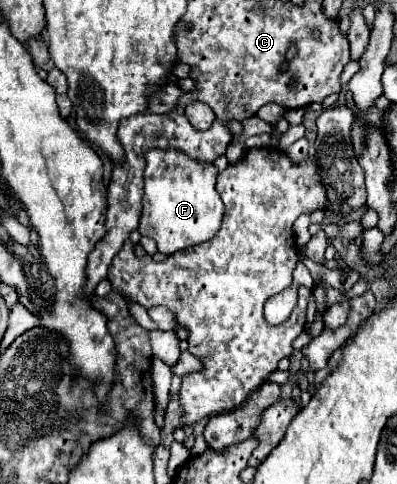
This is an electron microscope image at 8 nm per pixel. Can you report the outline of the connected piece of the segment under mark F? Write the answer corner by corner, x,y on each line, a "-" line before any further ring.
150,149
146,153
140,235
152,237
160,253
172,255
212,239
222,225
222,199
216,191
218,169
198,163
178,149

